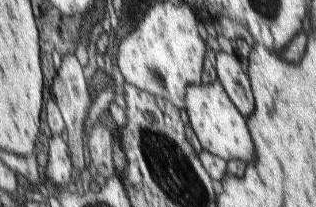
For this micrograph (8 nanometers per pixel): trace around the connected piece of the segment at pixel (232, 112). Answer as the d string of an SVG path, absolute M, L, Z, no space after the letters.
M217 79L209 84L188 86L185 94L185 108L189 117L189 124L193 128L203 150L229 162L231 158L239 158L243 162L255 160L255 146L249 136L245 118L225 92L223 85Z

